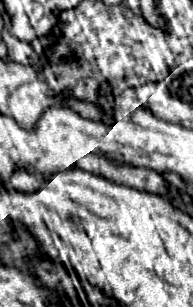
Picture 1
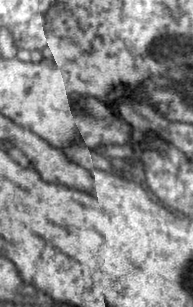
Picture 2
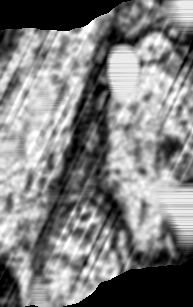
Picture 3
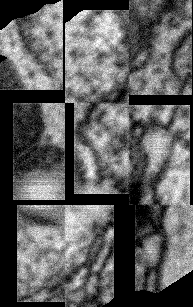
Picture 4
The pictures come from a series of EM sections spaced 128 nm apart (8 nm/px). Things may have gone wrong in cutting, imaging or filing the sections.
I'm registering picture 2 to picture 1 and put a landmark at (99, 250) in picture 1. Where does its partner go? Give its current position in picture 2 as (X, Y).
(93, 277)

